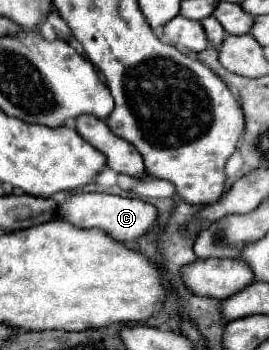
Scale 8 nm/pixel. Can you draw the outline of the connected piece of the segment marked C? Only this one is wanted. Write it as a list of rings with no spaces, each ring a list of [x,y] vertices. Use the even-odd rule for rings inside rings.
[[[73,194],[67,202],[61,204],[59,218],[69,220],[79,228],[99,228],[113,236],[119,242],[129,242],[145,236],[157,222],[157,208],[139,198],[121,198],[111,194]]]

